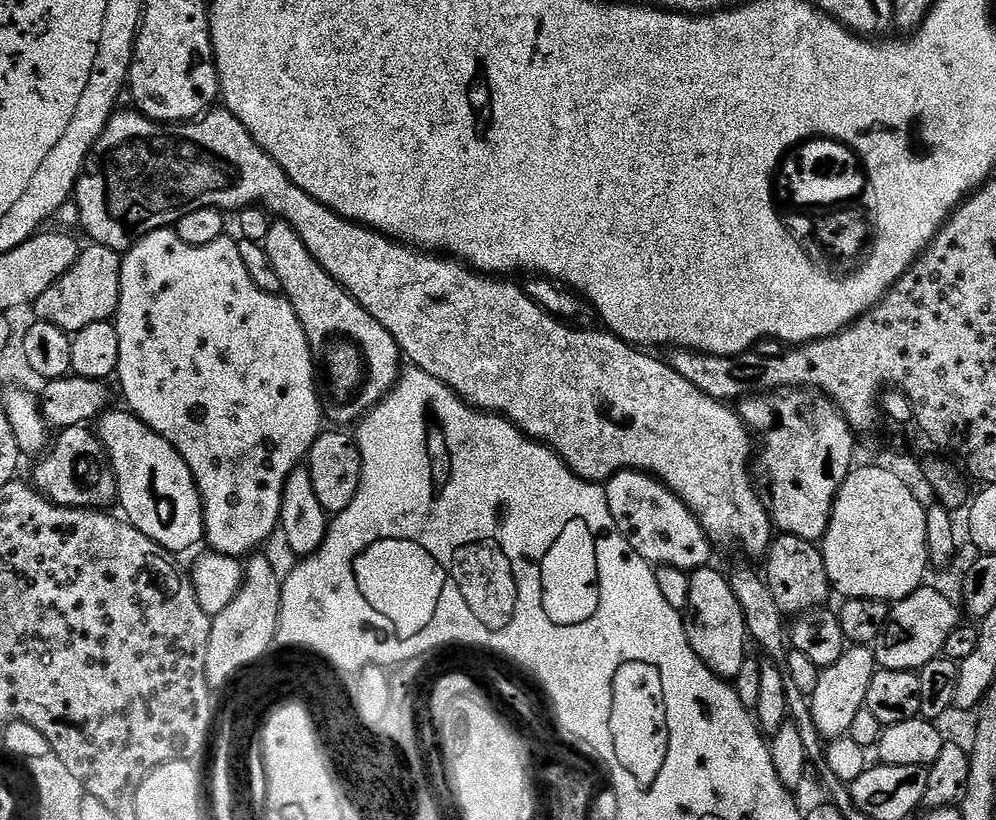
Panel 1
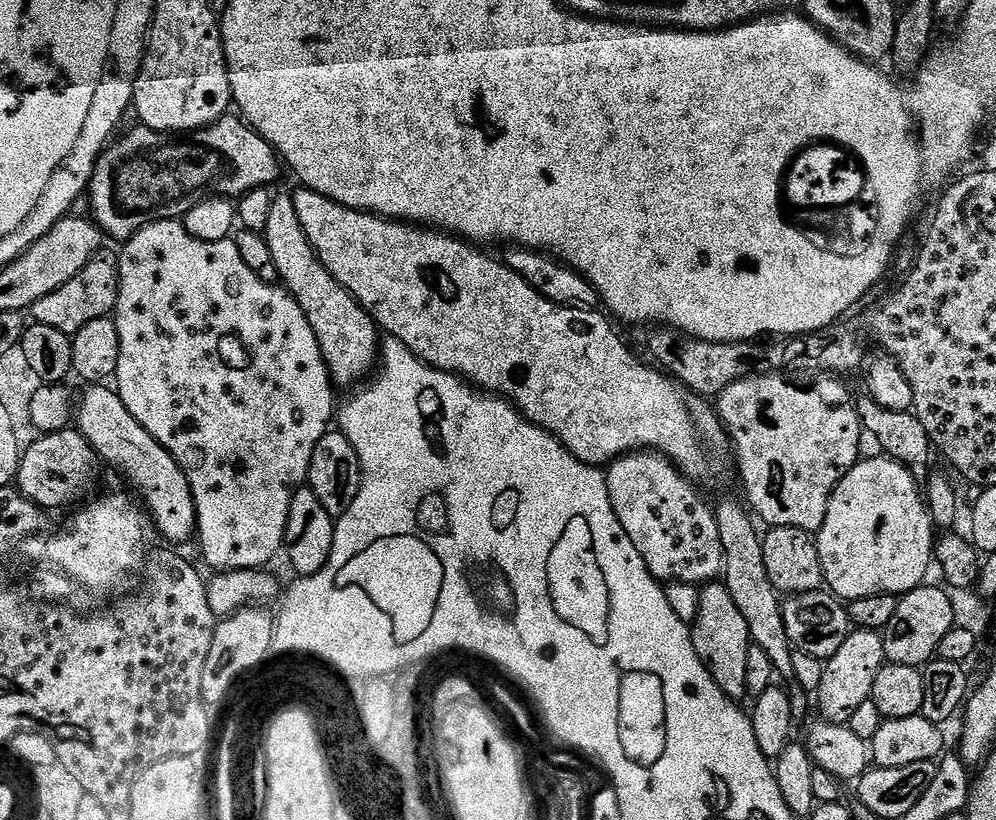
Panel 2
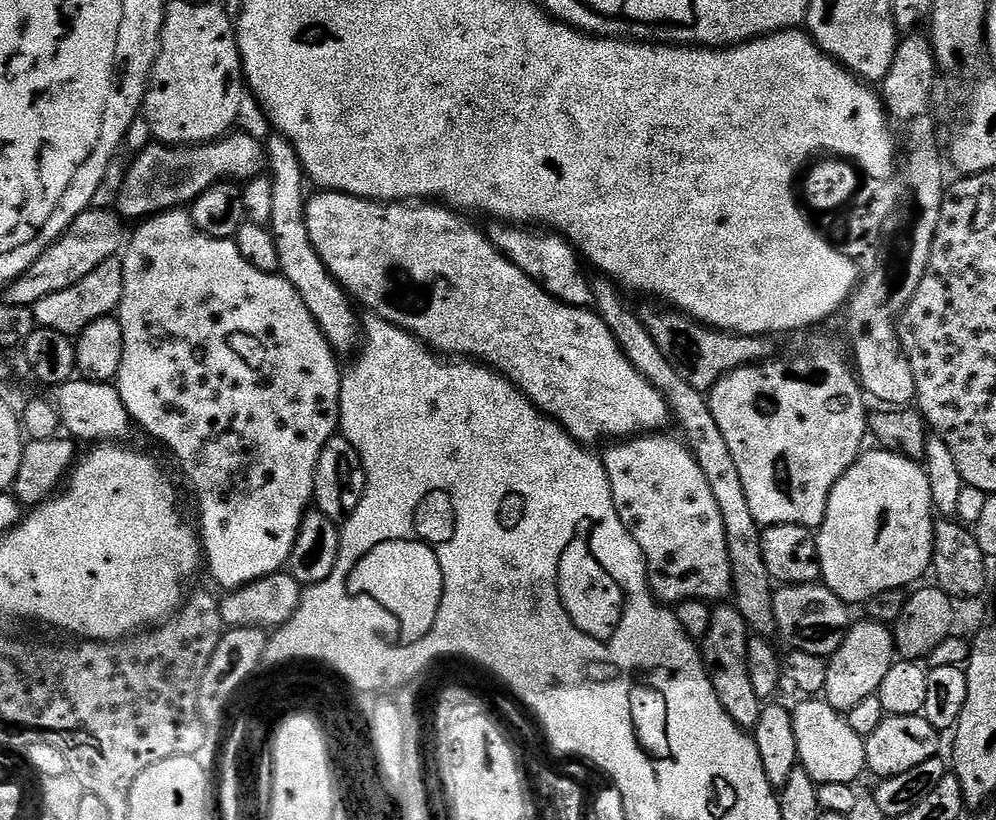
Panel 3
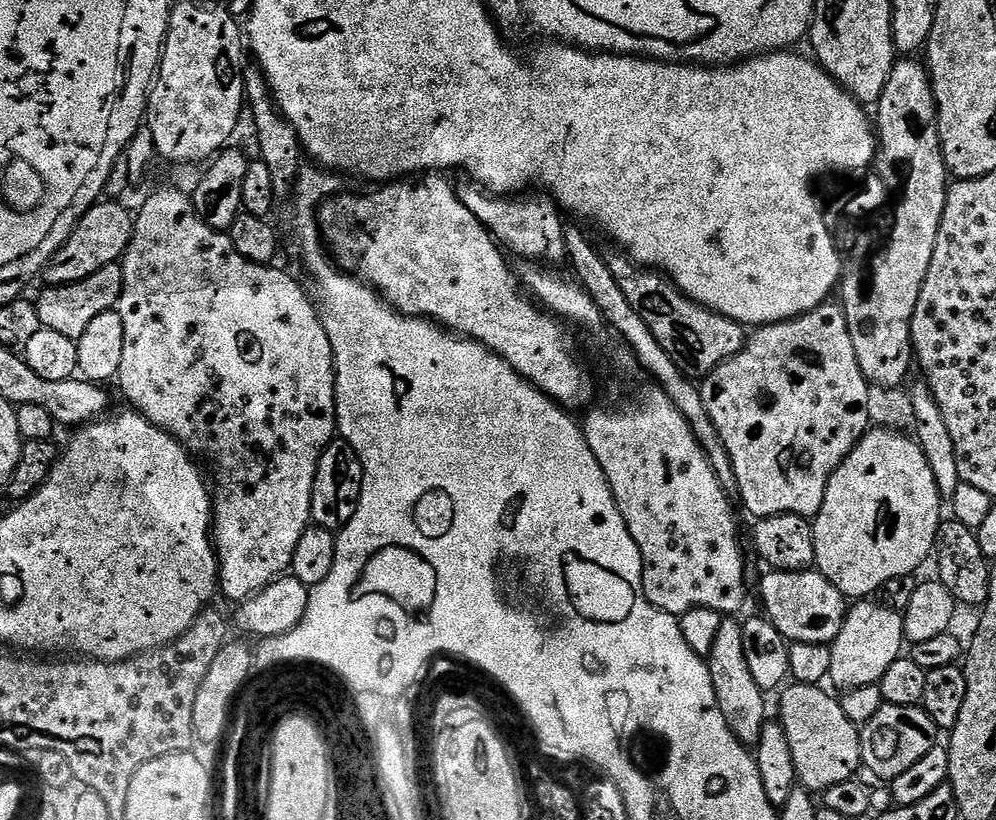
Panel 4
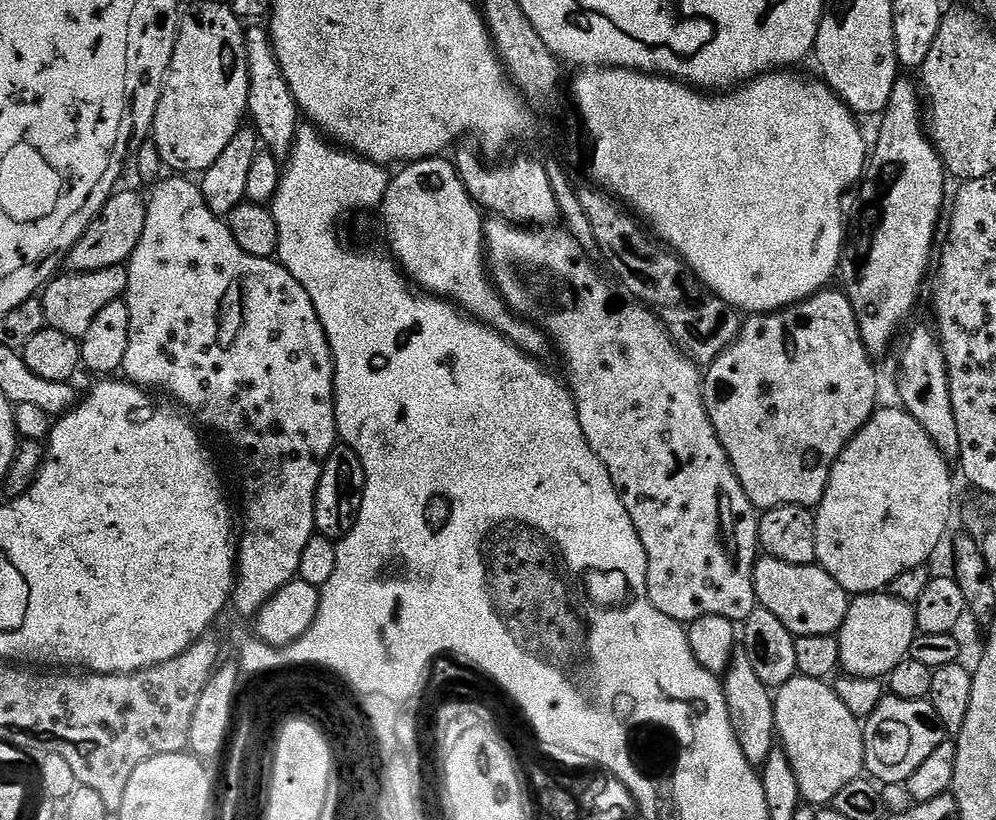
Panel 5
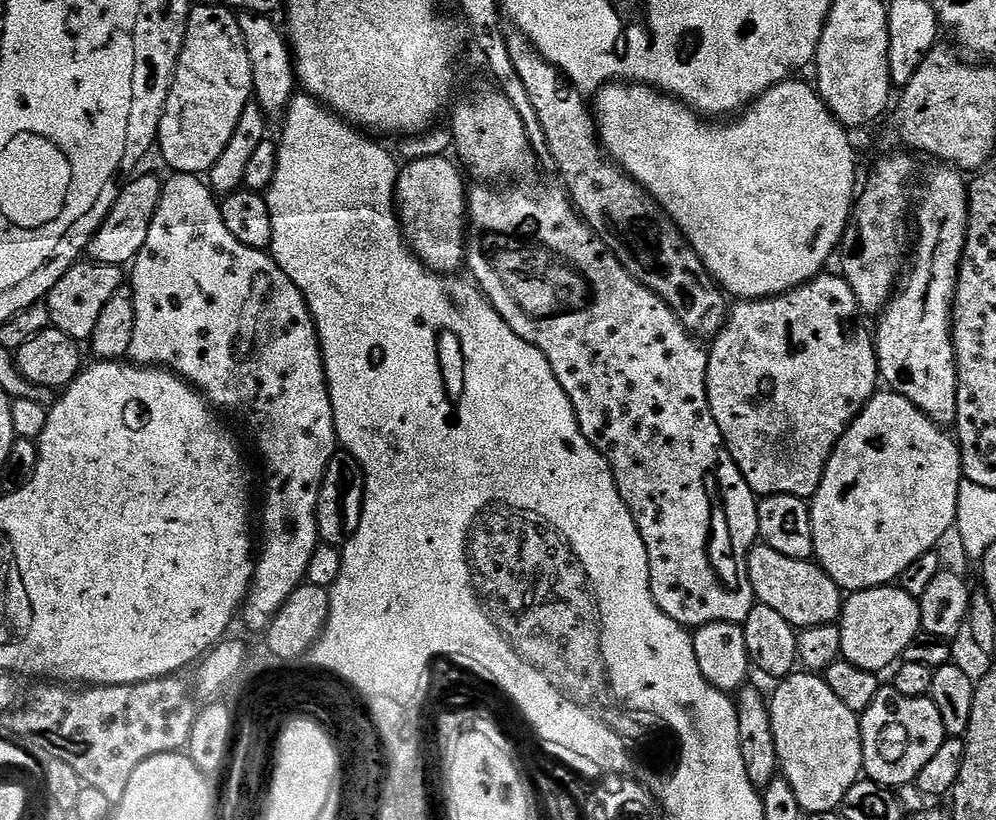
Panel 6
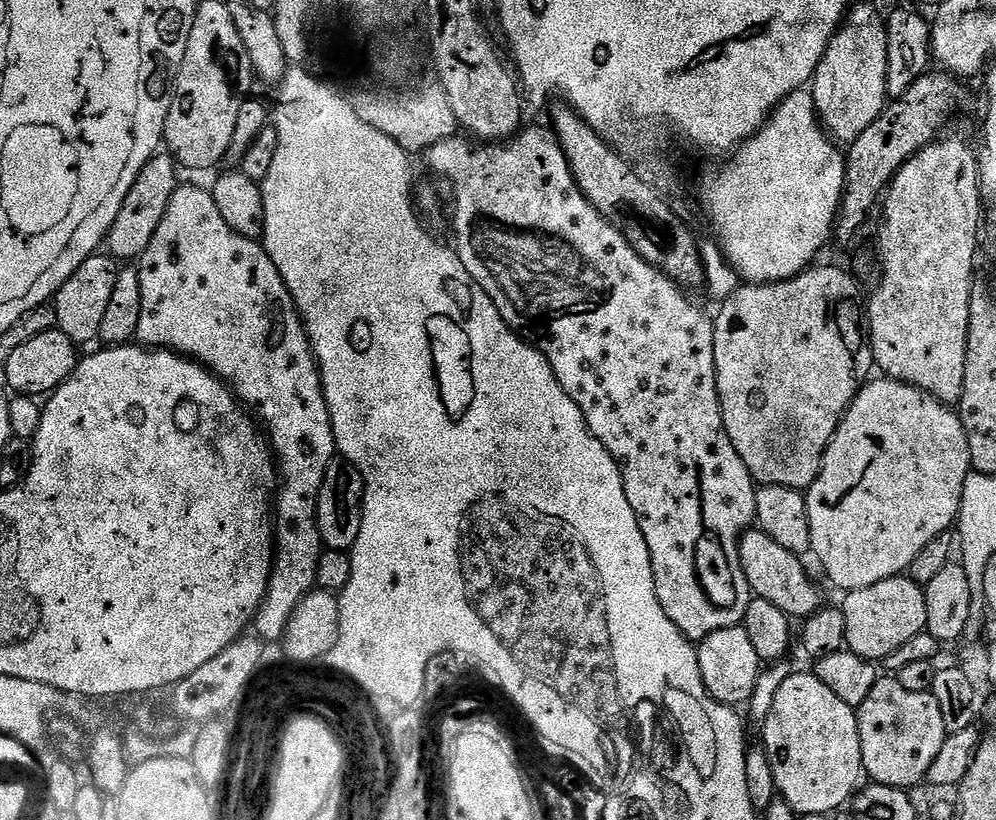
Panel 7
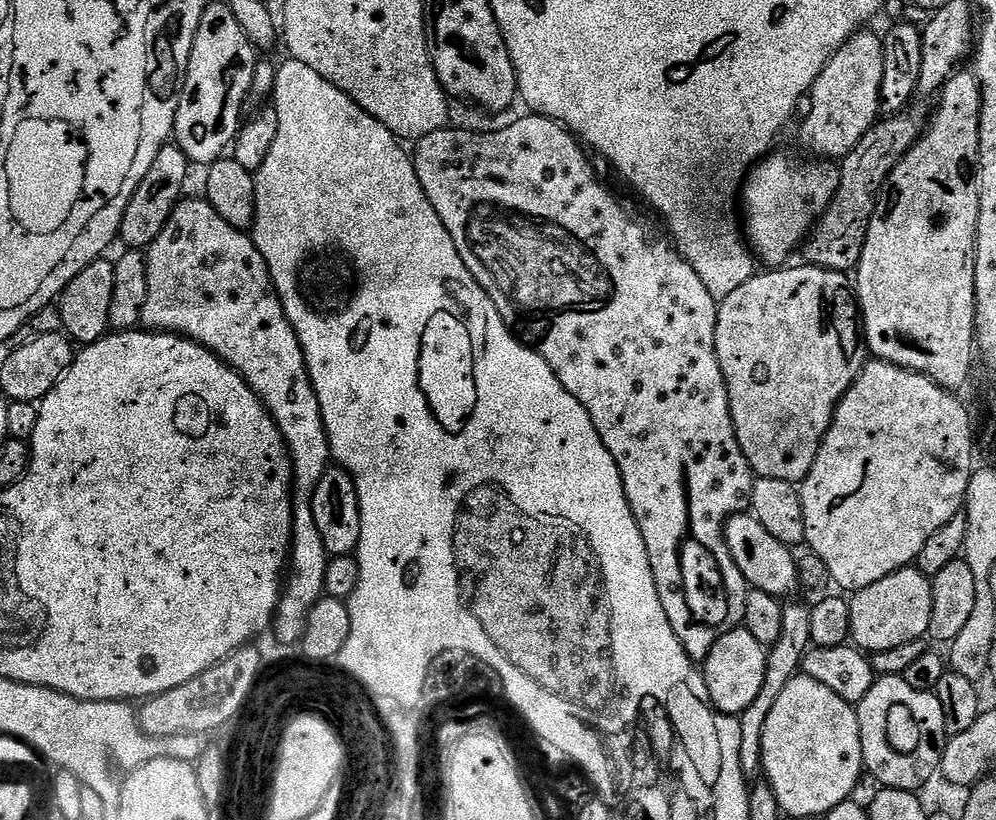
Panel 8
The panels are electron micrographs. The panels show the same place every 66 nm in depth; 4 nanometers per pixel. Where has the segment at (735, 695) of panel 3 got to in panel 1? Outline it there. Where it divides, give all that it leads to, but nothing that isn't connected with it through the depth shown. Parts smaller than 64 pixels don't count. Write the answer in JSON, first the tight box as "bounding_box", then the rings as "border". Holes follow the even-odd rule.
{"bounding_box":[684,567,750,682],"border":[[[712,567],[698,568],[688,577],[688,613],[684,629],[688,635],[688,645],[692,647],[694,654],[698,654],[698,658],[715,676],[732,682],[735,681],[738,670],[742,670],[742,662],[749,659],[750,637],[742,606],[735,597],[729,577]]]}

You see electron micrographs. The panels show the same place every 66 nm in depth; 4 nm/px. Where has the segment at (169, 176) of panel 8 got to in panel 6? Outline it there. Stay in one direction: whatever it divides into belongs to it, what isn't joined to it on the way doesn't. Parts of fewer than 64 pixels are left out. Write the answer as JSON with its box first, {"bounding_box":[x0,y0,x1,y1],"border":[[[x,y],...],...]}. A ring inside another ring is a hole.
{"bounding_box":[86,176,164,265],"border":[[[140,176],[123,185],[120,197],[109,210],[108,217],[100,224],[100,229],[86,245],[86,256],[97,264],[131,265],[146,242],[146,234],[150,234],[150,222],[154,222],[154,214],[158,210],[158,202],[162,198],[164,185],[161,177]]]}

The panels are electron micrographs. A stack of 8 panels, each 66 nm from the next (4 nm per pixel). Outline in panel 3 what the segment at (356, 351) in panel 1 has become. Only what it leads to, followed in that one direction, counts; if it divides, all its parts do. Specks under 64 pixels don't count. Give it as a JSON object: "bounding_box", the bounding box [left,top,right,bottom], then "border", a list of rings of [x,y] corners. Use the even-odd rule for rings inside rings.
{"bounding_box":[266,134,362,353],"border":[[[272,134],[266,140],[266,172],[272,177],[274,186],[274,214],[272,215],[272,237],[274,246],[278,246],[279,275],[284,276],[298,290],[302,302],[306,302],[306,310],[318,322],[322,334],[328,340],[333,353],[348,352],[357,347],[362,336],[362,324],[356,321],[356,312],[353,301],[347,292],[326,270],[322,258],[314,250],[310,242],[310,230],[306,230],[304,205],[306,203],[306,177],[304,167],[298,158],[298,150],[294,150],[286,137]]]}

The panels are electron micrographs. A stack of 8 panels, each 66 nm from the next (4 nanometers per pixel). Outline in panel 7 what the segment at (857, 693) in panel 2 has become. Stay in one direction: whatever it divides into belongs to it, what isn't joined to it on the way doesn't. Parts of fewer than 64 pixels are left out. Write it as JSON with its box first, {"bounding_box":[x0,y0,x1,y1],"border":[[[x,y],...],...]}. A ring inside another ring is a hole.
{"bounding_box":[843,574,928,662],"border":[[[907,574],[874,582],[874,586],[849,592],[843,599],[847,651],[873,662],[883,662],[887,656],[894,654],[894,650],[898,650],[898,646],[910,642],[914,634],[928,627],[923,587],[914,583]]]}

